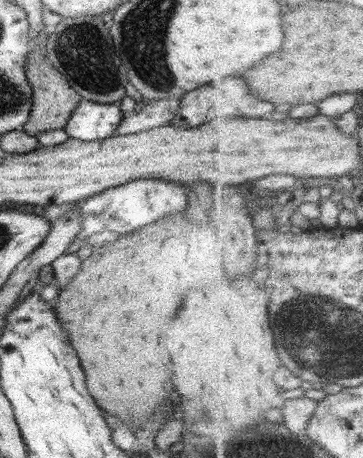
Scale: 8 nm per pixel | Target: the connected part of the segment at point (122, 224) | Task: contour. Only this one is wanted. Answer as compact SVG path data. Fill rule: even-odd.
M134 180L100 192L81 203L82 231L70 243L68 253L76 253L82 245L102 247L115 242L120 235L132 233L138 227L154 223L170 213L178 213L186 207L186 189L166 180Z

